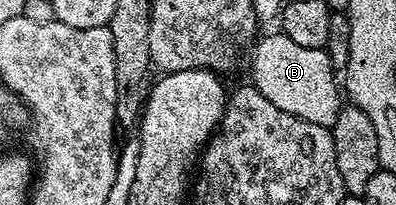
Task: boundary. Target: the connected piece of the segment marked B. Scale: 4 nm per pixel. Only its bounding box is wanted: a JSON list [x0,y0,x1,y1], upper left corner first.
[250,34,344,129]

